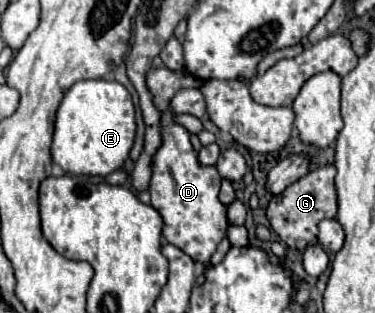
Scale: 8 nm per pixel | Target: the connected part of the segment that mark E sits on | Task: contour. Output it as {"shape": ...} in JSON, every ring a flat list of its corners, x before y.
{"shape":[[81,80,65,92,57,110,51,156,67,174,107,176,119,170,129,158,133,140,135,106,131,94,115,80]]}

